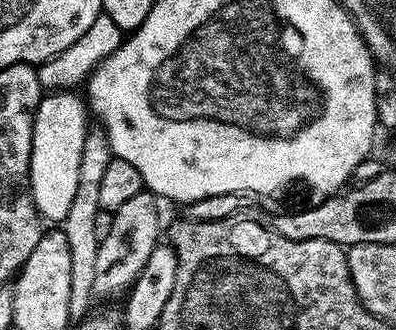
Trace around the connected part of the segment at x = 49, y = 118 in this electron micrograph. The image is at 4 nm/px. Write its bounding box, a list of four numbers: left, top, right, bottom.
[30,91,88,223]

